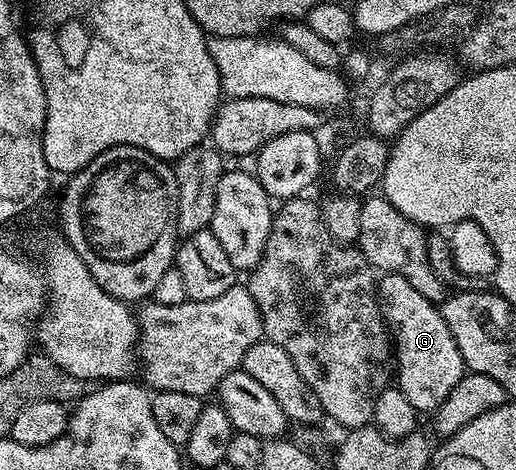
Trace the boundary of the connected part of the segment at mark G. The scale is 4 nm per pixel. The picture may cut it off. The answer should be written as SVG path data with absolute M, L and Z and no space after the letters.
M381 273L377 282L377 301L381 304L381 315L385 324L391 330L392 340L395 342L395 385L407 395L411 407L415 407L418 414L432 414L451 395L451 387L459 383L459 379L467 372L463 359L459 355L459 347L455 347L455 339L443 319L440 308L434 302L423 299L401 273Z

